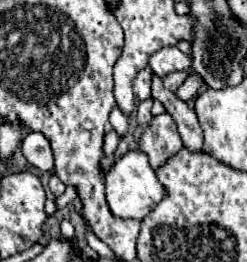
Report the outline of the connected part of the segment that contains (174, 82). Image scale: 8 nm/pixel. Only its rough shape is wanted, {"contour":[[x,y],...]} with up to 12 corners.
{"contour":[[174,71],[164,77],[164,87],[170,91],[184,83],[188,71]]}

